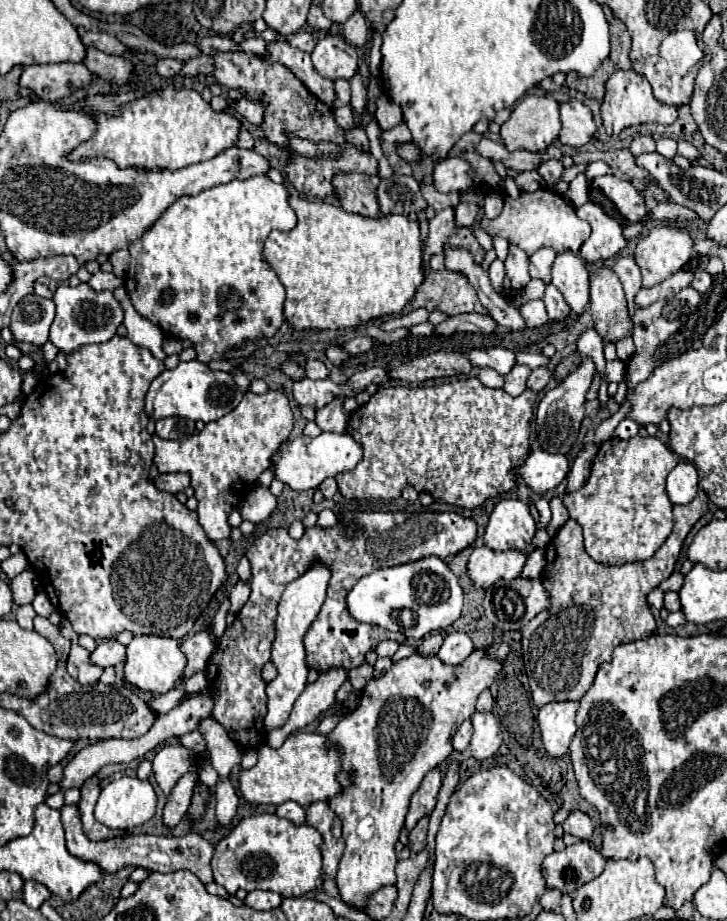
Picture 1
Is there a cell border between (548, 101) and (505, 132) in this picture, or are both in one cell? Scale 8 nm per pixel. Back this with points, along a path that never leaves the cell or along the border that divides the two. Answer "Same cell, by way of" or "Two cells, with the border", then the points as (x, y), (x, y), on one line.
Same cell, by way of (527, 122)

